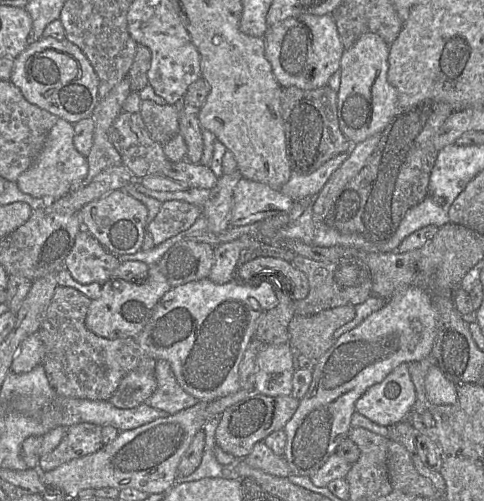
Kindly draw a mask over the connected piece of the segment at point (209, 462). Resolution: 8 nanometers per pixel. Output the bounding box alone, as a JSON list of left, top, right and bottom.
[177,418,240,483]

